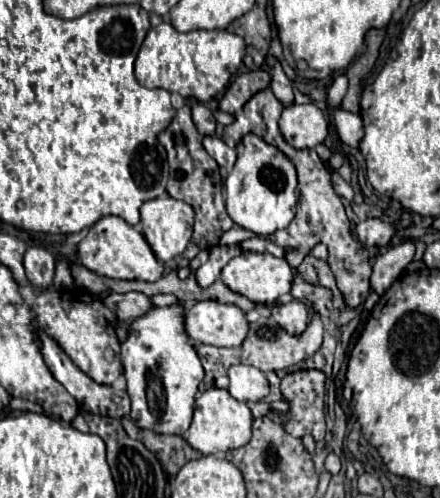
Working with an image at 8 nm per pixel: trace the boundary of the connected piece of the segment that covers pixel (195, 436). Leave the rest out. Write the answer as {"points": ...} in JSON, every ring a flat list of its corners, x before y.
{"points":[[209,388,195,400,195,414,187,442,201,454,229,452,245,446,251,440,251,424,253,424,253,416,245,402,235,400,227,390]]}

